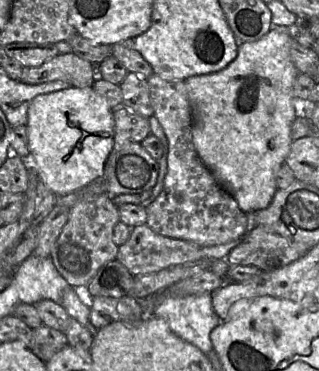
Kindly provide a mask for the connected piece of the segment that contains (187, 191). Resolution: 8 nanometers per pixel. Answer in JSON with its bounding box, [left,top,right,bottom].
[146,72,247,247]

